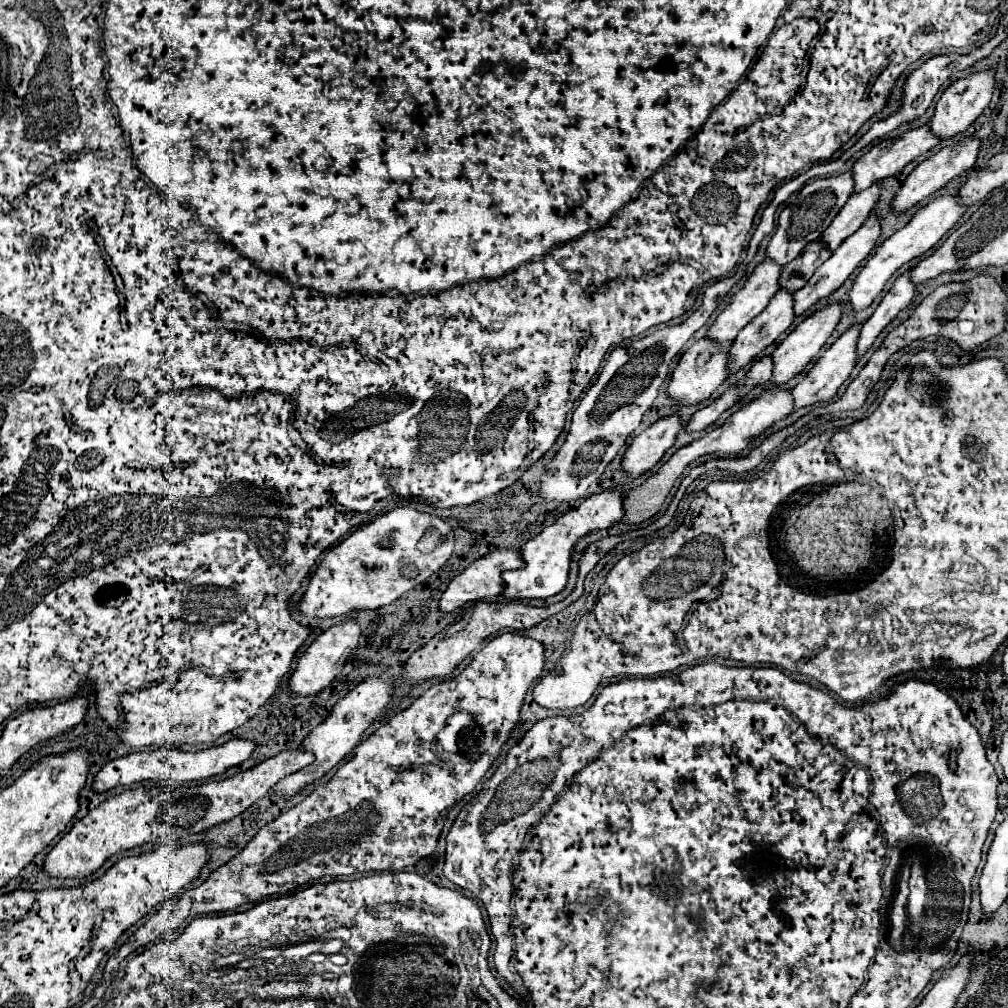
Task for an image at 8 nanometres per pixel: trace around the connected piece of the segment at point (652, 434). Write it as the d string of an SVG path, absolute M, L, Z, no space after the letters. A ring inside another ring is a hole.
M671 414L653 422L647 430L633 438L631 446L623 456L623 468L633 478L651 470L661 460L661 456L675 444L681 428L683 426L679 414Z

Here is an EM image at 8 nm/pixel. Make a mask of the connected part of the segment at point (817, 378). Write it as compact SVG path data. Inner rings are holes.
M853 324L847 328L845 334L841 334L817 360L817 364L807 372L807 378L803 378L795 388L793 388L793 396L795 396L795 408L803 408L803 406L811 406L815 402L829 402L835 398L839 386L849 378L849 374L853 372L855 364L857 364L857 334L861 332L863 324Z

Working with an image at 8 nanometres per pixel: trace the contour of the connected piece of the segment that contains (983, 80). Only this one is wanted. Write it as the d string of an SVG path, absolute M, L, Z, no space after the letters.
M991 66L991 68L983 68L975 74L969 74L965 78L959 78L955 80L939 98L939 102L935 104L935 116L933 116L933 126L931 130L935 134L939 134L943 140L945 138L951 138L951 136L957 136L961 134L963 130L969 128L971 122L977 120L977 116L987 108L987 104L991 102L991 96L993 96L993 90L995 90L995 74L997 74L997 68Z

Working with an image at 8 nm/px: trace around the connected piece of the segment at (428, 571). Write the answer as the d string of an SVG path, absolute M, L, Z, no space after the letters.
M395 508L367 526L361 526L353 534L349 534L343 542L333 546L323 562L319 564L317 572L313 574L305 596L301 600L301 612L311 618L329 618L329 616L345 616L353 610L377 610L395 602L401 594L409 592L417 584L423 584L433 572L437 572L453 554L453 528L445 518L419 512L415 508Z

